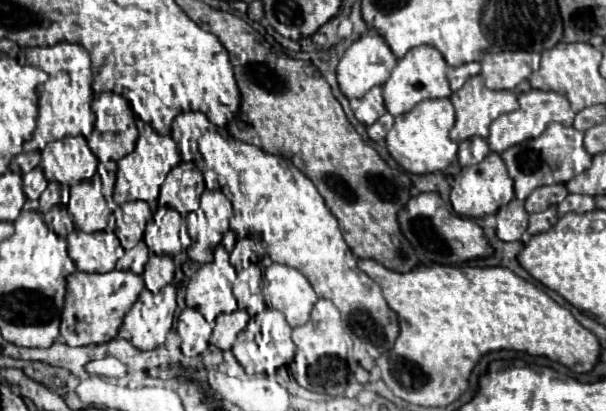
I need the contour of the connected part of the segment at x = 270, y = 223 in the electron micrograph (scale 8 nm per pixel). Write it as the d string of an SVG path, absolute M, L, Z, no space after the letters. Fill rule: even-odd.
M184 112L172 122L172 138L176 141L181 160L184 162L194 162L203 172L208 190L218 190L222 192L233 206L233 216L230 220L230 230L237 238L256 238L266 244L268 256L278 262L292 266L310 280L314 292L318 294L318 300L330 300L334 306L340 310L342 318L352 326L352 332L364 340L364 358L358 362L370 370L374 364L374 358L382 356L384 352L392 350L396 338L398 338L398 316L390 306L386 304L380 286L358 268L358 258L350 250L350 246L344 242L342 232L338 228L338 220L330 212L330 208L324 204L324 198L318 194L316 186L306 178L288 158L268 154L252 144L244 144L240 140L234 140L224 128L214 126L202 112Z

